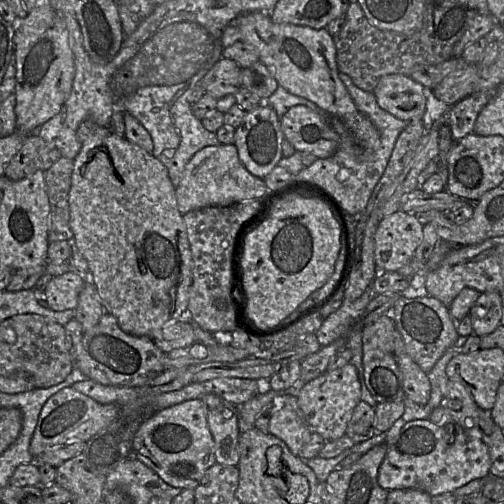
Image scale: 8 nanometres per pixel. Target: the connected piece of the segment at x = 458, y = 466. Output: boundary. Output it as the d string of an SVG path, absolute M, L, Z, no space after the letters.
M429 419L400 422L385 432L389 435L388 449L378 473L378 484L387 491L416 489L431 497L453 493L469 482L490 474L489 448L477 428L463 428L454 424L453 444L445 439L445 429Z

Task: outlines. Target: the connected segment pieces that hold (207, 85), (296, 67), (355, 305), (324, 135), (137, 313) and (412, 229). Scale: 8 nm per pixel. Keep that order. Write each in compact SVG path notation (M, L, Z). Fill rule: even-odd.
M221 58L203 77L201 85L215 99L235 95L242 88L241 70L235 61Z
M250 12L238 16L241 39L253 46L279 86L293 95L305 98L319 108L341 119L357 144L366 151L380 146L380 133L371 120L356 107L340 80L334 38L326 28L313 29L294 24L274 23L269 13Z
M371 283L358 299L343 301L340 308L328 316L315 334L322 347L333 343L338 338L347 337L347 348L352 351L350 363L358 370L361 384L361 400L373 408L376 407L378 402L376 402L369 392L364 378L360 319L374 296Z
M305 106L290 108L280 118L280 125L285 140L297 152L325 159L331 157L338 148L337 133L321 116Z
M90 120L82 122L77 130L77 137L81 142L81 149L73 159L73 172L71 175L71 187L68 194L69 226L73 233L80 254L85 258L90 273L92 284L96 288L97 297L100 300L104 313L113 315L118 326L125 333L137 337L149 337L154 339L156 331L170 319L179 319L186 315L188 305L188 293L192 283L192 258L187 237L183 215L177 207L175 187L171 183L165 166L141 147L128 141L125 137L115 134L109 127L101 127Z
M401 210L384 217L374 236L375 268L396 272L407 264L423 239L420 215Z

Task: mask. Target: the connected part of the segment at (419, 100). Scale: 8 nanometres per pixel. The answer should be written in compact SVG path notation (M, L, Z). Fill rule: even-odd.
M387 74L380 78L373 94L378 105L400 120L423 118L428 89L410 76Z

